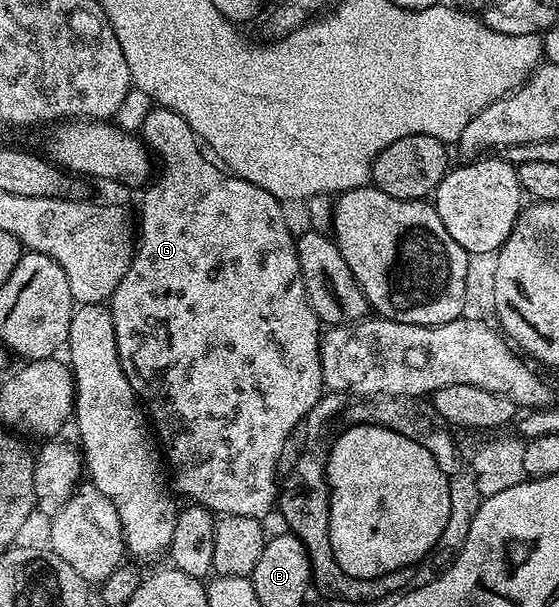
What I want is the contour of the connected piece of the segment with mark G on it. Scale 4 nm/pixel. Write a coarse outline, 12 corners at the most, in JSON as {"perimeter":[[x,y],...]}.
{"perimeter":[[182,114],[110,297],[171,487],[263,521],[326,392],[274,194]]}

